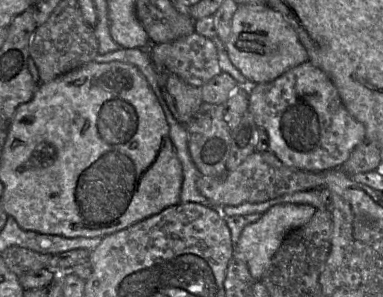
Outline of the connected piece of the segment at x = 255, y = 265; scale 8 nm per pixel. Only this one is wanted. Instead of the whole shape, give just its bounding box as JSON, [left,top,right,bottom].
[234,204,316,281]

